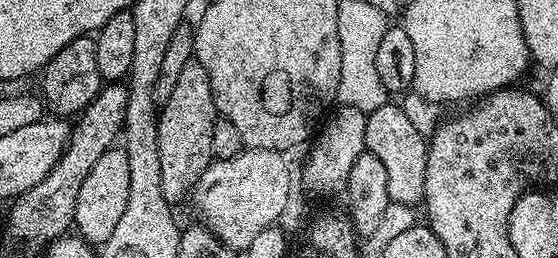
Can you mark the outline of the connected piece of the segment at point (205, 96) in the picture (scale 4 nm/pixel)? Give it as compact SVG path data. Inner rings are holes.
M196 60L184 64L180 77L172 88L172 96L161 103L158 112L158 143L160 144L160 188L164 188L164 200L178 204L182 197L193 191L200 175L215 161L212 152L212 128L219 118L218 109L212 96L212 84L208 80L208 72Z

